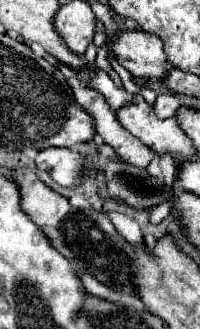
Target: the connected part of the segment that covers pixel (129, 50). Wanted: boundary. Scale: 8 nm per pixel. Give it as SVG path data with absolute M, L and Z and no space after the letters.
M120 31L112 41L112 51L122 67L148 81L164 81L172 67L160 37L146 31Z

